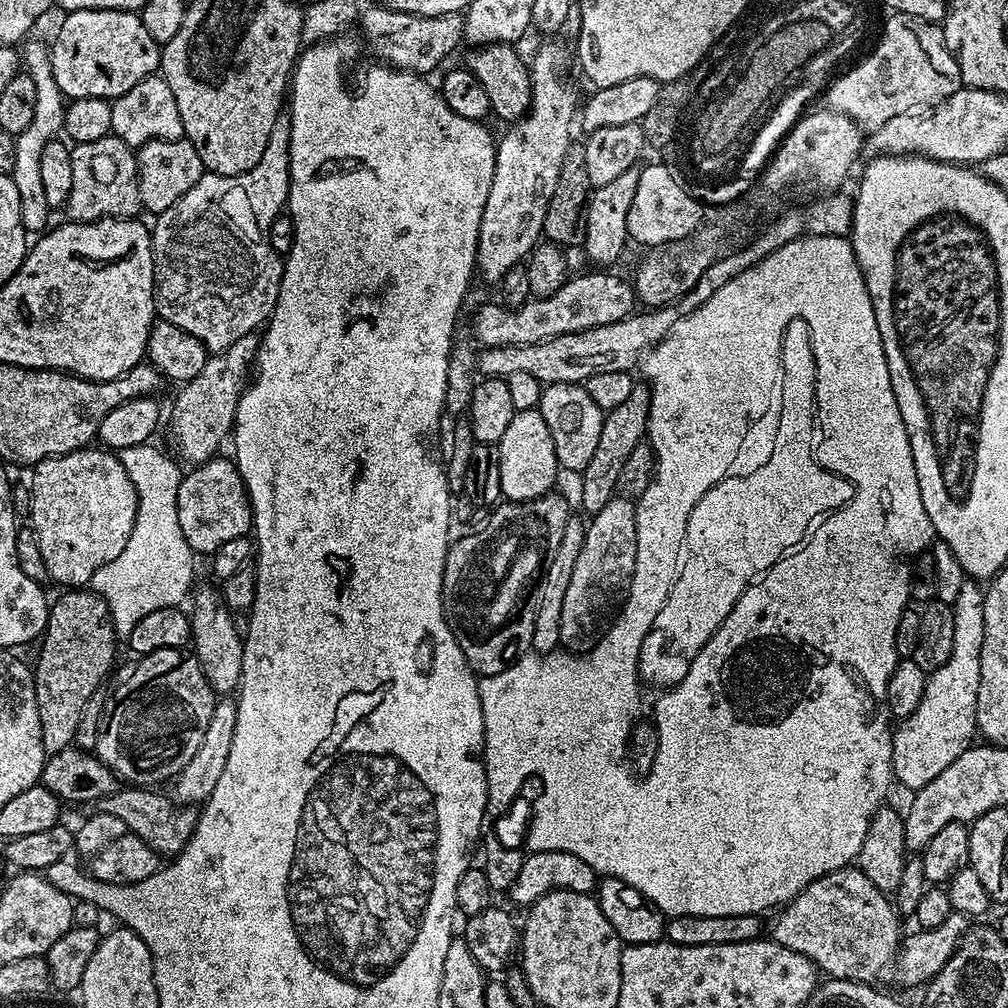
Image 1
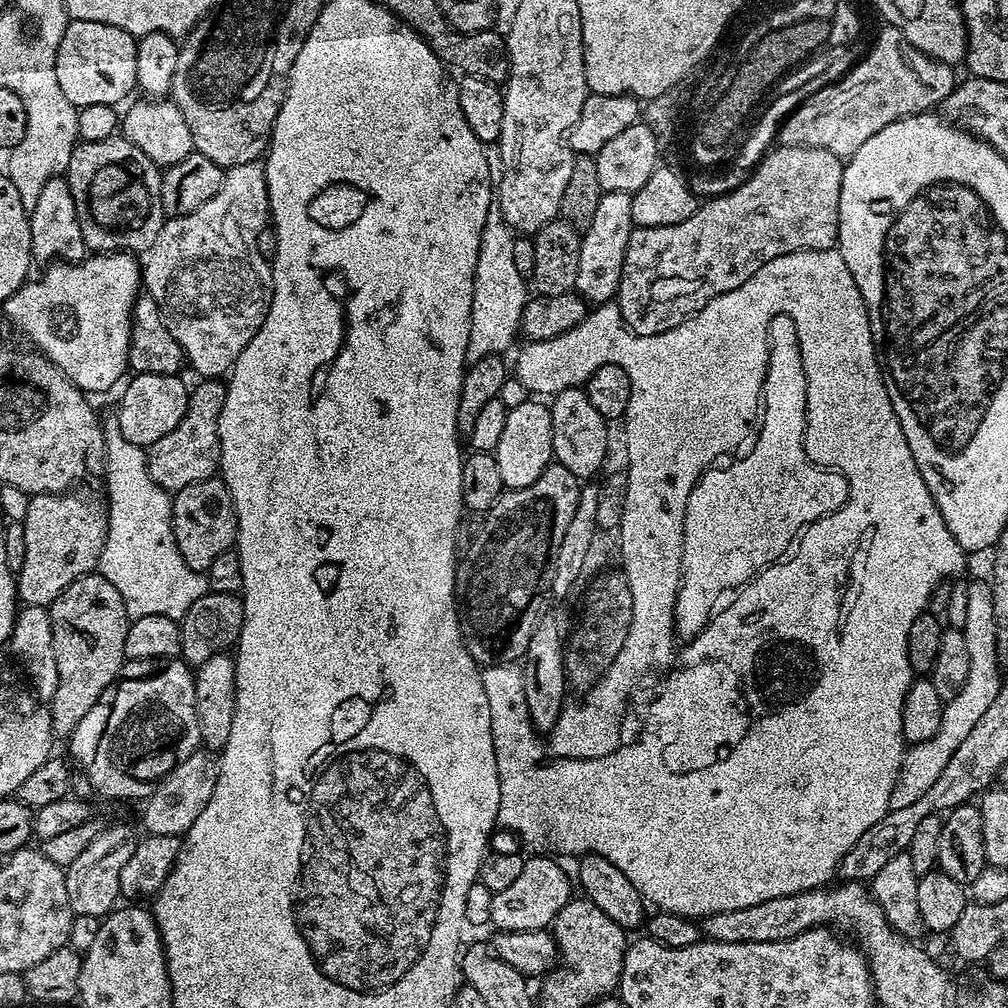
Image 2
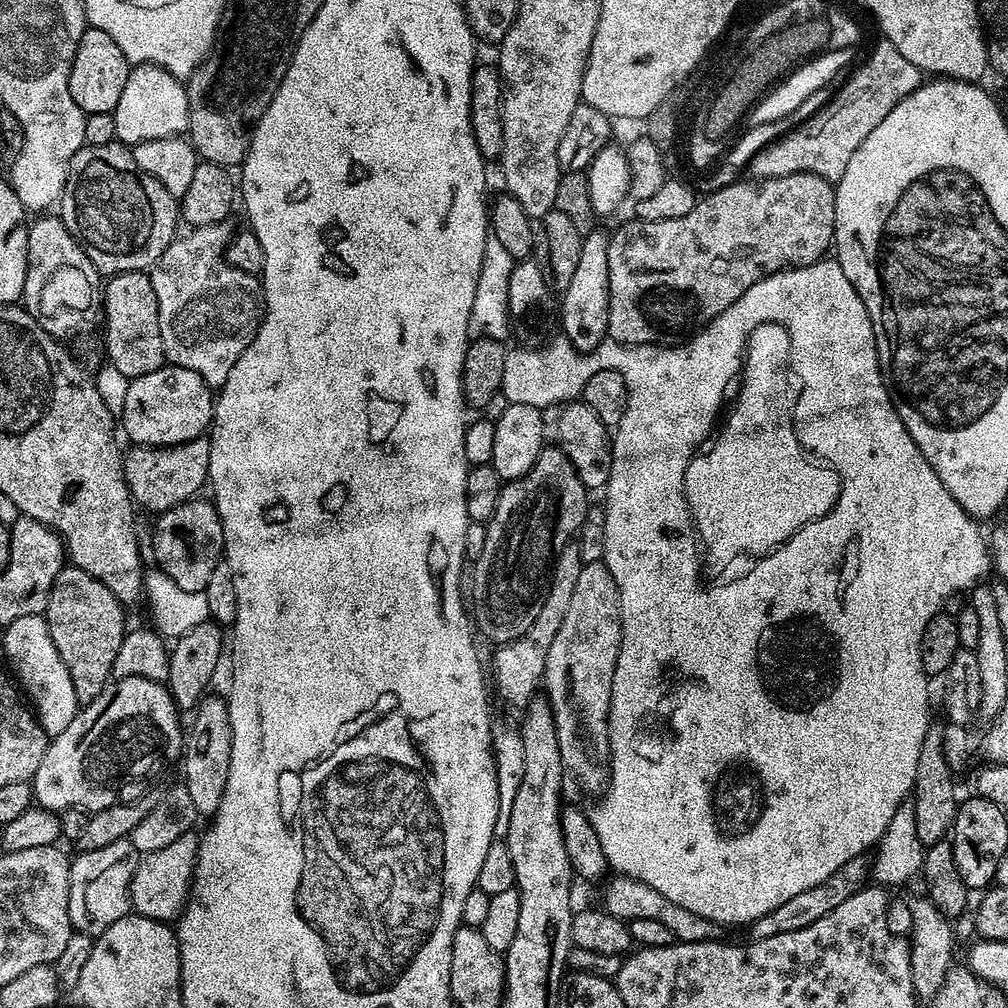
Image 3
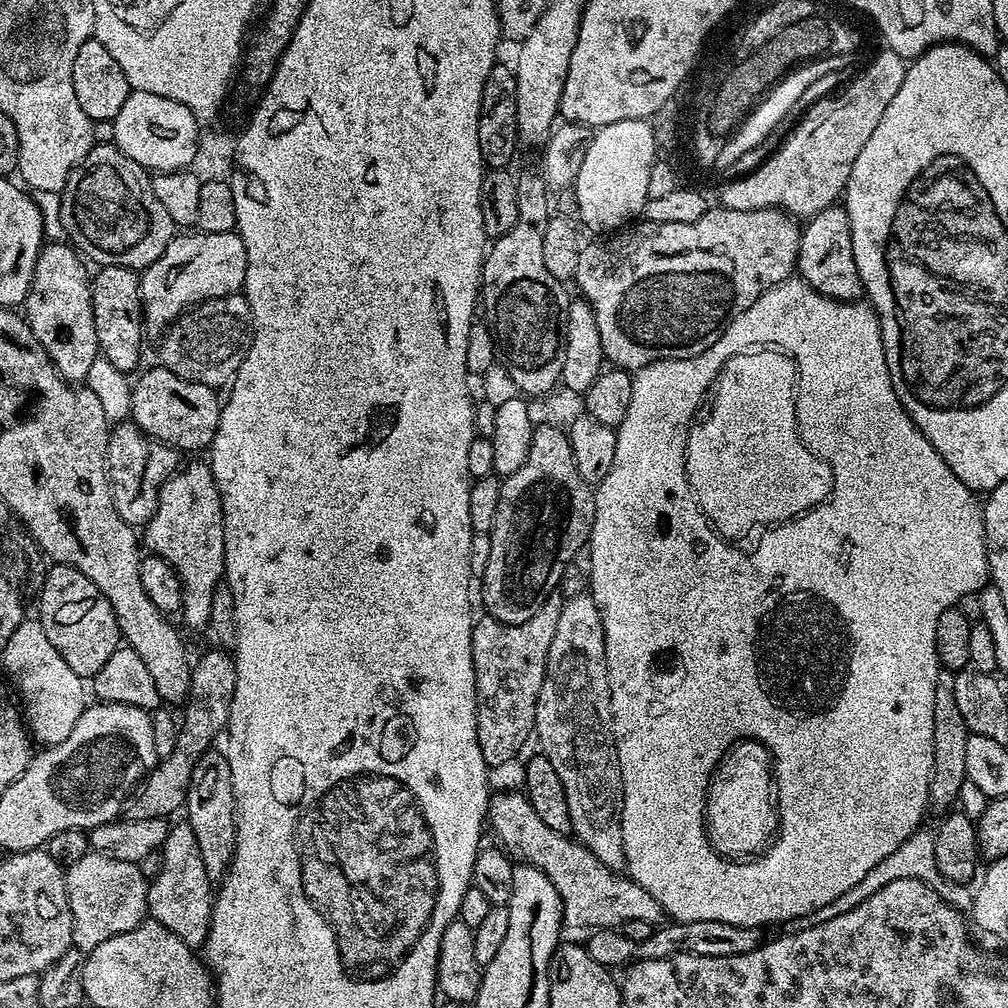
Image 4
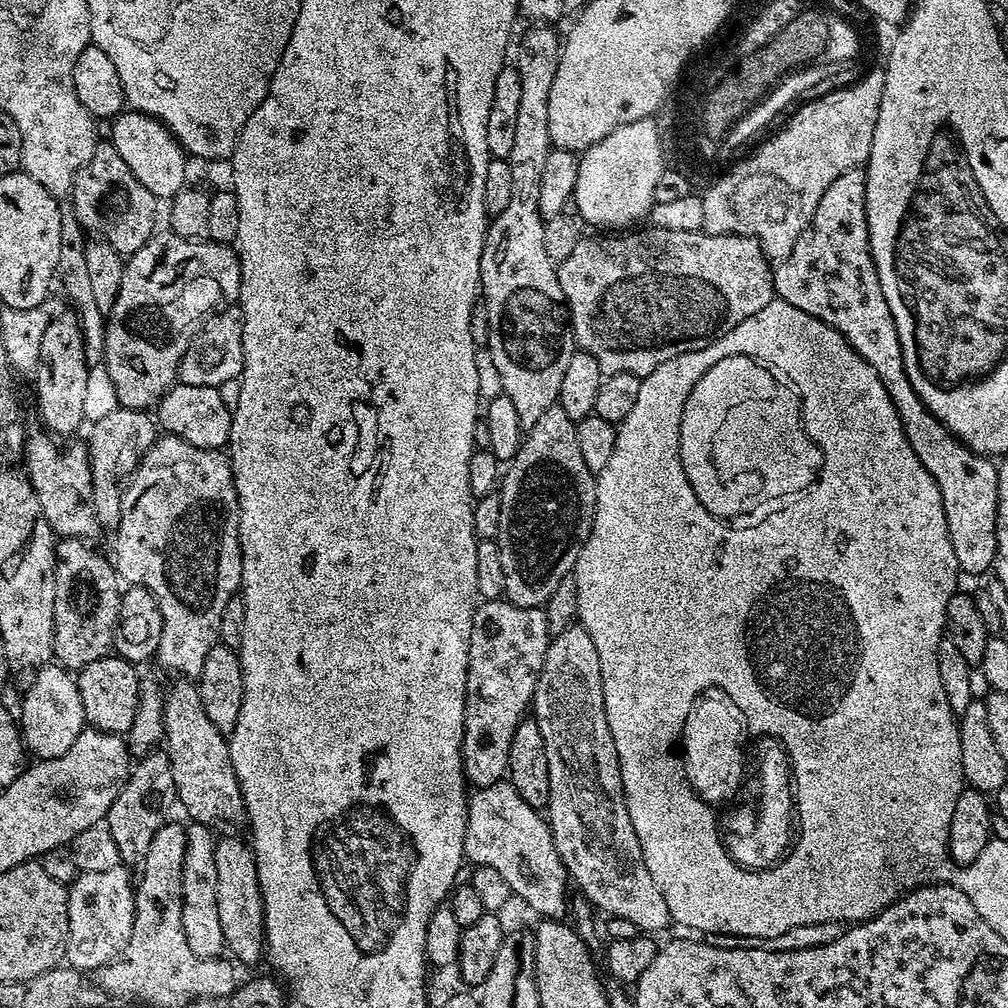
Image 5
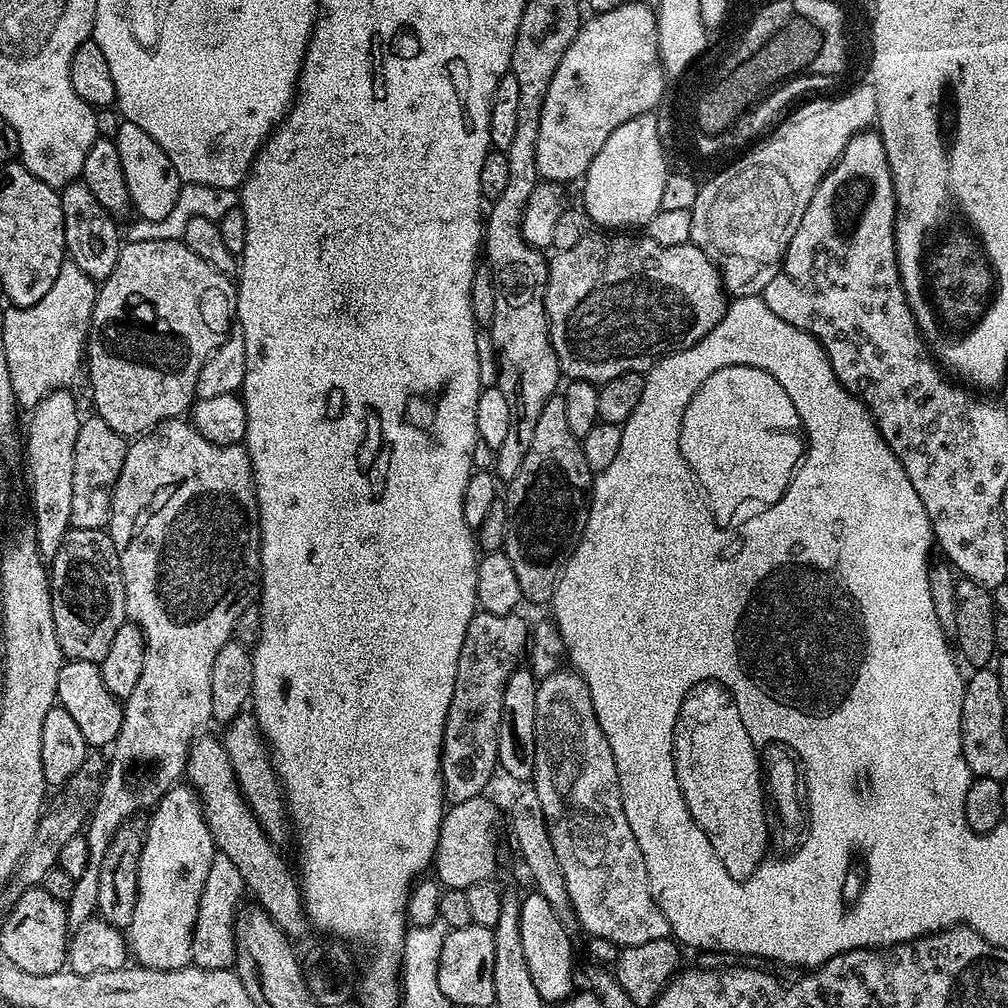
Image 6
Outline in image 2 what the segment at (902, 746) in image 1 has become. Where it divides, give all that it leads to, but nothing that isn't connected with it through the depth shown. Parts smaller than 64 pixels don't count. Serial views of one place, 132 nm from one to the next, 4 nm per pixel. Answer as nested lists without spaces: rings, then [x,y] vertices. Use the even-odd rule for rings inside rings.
[[[987,579],[971,581],[968,584],[968,601],[966,602],[966,626],[962,629],[966,638],[966,650],[970,650],[970,666],[968,677],[960,688],[960,693],[954,699],[947,701],[944,705],[942,722],[938,726],[938,734],[921,744],[911,745],[905,751],[904,761],[900,767],[900,777],[896,780],[896,788],[890,794],[890,808],[903,810],[918,802],[934,782],[938,782],[942,770],[946,770],[946,762],[954,758],[954,750],[962,746],[966,734],[978,726],[982,714],[998,698],[1002,681],[1000,681],[1000,664],[1002,657],[998,654],[996,645],[996,619],[994,618],[994,606],[992,598],[992,585]]]

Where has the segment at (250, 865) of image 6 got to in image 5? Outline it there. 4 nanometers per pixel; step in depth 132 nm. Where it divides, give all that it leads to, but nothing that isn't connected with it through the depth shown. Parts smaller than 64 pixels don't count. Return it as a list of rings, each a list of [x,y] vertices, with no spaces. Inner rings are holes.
[[[176,678],[164,697],[164,739],[174,770],[174,786],[179,807],[188,811],[188,820],[209,826],[244,824],[246,813],[240,783],[230,762],[228,736],[210,722],[202,706],[199,687],[191,679]]]

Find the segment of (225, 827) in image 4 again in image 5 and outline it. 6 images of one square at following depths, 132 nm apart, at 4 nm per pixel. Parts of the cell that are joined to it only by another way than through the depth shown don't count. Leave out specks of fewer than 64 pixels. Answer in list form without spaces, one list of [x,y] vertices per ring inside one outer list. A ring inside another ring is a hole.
[[[221,835],[214,846],[214,866],[218,869],[218,918],[222,922],[224,947],[229,953],[233,952],[231,955],[241,965],[256,964],[266,952],[264,903],[258,882],[256,854],[238,837]]]

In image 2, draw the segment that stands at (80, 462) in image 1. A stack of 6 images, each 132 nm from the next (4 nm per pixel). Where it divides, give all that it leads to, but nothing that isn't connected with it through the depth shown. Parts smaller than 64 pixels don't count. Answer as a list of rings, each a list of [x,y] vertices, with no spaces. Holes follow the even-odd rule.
[[[47,492],[46,494],[38,494],[30,499],[30,510],[26,510],[26,518],[22,521],[22,528],[24,528],[24,561],[21,562],[20,568],[18,564],[18,579],[16,582],[16,590],[19,599],[25,605],[32,605],[34,607],[48,608],[60,595],[72,585],[80,576],[87,576],[99,565],[100,556],[104,553],[104,544],[108,541],[108,517],[105,509],[100,508],[92,500],[83,500],[80,496],[72,496],[76,494],[53,494]]]

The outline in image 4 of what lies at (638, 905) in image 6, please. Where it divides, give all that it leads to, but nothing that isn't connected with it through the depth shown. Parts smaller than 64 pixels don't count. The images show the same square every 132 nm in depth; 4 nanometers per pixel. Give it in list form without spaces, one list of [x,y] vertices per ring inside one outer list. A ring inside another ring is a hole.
[[[588,592],[577,596],[567,597],[562,606],[562,614],[558,614],[558,630],[554,630],[554,642],[550,642],[550,650],[546,658],[546,674],[542,682],[542,690],[538,694],[536,703],[535,739],[540,739],[542,755],[550,758],[554,770],[558,773],[558,779],[562,782],[562,790],[566,790],[566,806],[570,806],[570,822],[572,823],[571,835],[579,843],[584,844],[590,850],[590,854],[605,864],[607,868],[617,870],[624,868],[624,847],[622,846],[622,826],[620,825],[620,809],[624,807],[624,779],[620,773],[620,763],[616,753],[616,737],[612,731],[612,707],[610,706],[610,682],[606,670],[606,646],[604,645],[604,627],[602,618],[598,614],[598,606],[594,606],[594,598]]]

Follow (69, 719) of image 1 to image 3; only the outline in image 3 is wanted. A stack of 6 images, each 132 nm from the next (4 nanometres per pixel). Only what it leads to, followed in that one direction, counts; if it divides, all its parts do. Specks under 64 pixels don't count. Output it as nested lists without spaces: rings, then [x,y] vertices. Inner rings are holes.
[[[65,566],[52,583],[43,617],[49,624],[54,646],[70,672],[74,693],[80,702],[95,698],[102,689],[109,687],[113,679],[114,657],[118,654],[118,646],[122,646],[126,631],[124,612],[125,605],[114,598],[101,580],[86,574],[86,570]]]

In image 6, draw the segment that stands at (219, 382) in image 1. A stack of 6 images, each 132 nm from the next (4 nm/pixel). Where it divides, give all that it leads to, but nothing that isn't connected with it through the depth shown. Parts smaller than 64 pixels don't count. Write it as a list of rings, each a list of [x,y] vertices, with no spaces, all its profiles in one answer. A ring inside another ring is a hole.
[[[92,414],[90,418],[81,419],[78,430],[78,442],[74,442],[74,494],[70,505],[70,522],[72,527],[82,530],[107,529],[108,519],[112,513],[112,487],[116,484],[118,474],[122,470],[122,462],[126,462],[129,441],[119,436],[101,416]]]

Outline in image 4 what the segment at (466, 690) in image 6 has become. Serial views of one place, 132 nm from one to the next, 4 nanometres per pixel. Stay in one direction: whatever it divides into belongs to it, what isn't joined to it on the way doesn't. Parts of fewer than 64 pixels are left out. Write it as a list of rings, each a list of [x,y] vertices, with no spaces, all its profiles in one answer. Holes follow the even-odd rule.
[[[553,594],[546,598],[544,605],[538,610],[538,614],[534,614],[534,618],[530,618],[521,624],[509,624],[507,627],[502,622],[498,622],[494,617],[484,614],[473,623],[472,626],[472,665],[474,666],[474,678],[476,679],[476,717],[478,718],[478,746],[482,750],[482,758],[488,764],[489,769],[496,770],[503,764],[508,764],[520,751],[524,748],[528,736],[533,735],[536,726],[536,703],[538,702],[538,694],[542,690],[542,682],[546,674],[546,658],[550,650],[550,642],[554,642],[554,630],[558,630],[558,614],[562,614],[562,606],[565,597],[559,594]]]

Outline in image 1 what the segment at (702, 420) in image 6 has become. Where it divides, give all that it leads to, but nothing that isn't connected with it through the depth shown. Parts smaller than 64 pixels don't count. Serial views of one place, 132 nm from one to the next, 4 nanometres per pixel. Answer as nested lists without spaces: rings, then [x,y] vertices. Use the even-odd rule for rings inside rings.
[[[791,320],[782,334],[779,380],[787,383],[786,399],[783,420],[780,423],[779,443],[776,443],[775,457],[771,464],[750,476],[748,480],[729,480],[715,491],[702,494],[702,498],[698,498],[698,506],[690,510],[684,545],[679,548],[680,573],[677,576],[675,573],[662,603],[657,607],[656,617],[642,642],[642,650],[636,660],[638,676],[643,683],[645,680],[648,684],[657,684],[660,690],[667,690],[682,682],[702,646],[706,646],[718,626],[722,626],[722,622],[749,584],[774,567],[783,556],[799,548],[817,518],[837,512],[852,501],[854,489],[851,480],[839,476],[837,472],[833,476],[824,476],[824,472],[820,472],[820,468],[812,464],[814,425],[817,423],[816,359],[812,349],[812,335],[806,322]]]

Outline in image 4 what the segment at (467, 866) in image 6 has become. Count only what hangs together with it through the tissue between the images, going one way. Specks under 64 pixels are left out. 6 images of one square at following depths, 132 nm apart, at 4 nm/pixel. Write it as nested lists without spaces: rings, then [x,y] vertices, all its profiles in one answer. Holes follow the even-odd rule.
[[[523,791],[500,792],[488,801],[487,827],[497,836],[499,847],[511,854],[517,861],[533,864],[550,882],[562,898],[564,924],[572,928],[619,929],[621,924],[637,920],[659,925],[665,919],[664,907],[638,882],[617,869],[607,868],[598,862],[584,844],[577,842],[571,835],[550,830],[530,806]]]

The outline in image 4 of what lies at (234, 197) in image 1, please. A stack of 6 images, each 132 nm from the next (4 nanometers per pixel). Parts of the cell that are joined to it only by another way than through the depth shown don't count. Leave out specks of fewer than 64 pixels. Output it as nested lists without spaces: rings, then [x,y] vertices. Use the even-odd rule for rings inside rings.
[[[243,294],[219,296],[189,308],[163,333],[159,363],[178,378],[219,389],[236,375],[252,345],[252,311]]]

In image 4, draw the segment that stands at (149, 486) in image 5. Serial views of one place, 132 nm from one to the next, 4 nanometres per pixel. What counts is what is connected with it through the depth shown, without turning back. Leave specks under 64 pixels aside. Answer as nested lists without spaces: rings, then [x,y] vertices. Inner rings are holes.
[[[207,463],[187,464],[160,487],[152,521],[146,525],[146,548],[176,569],[176,577],[184,589],[182,616],[204,630],[208,628],[214,590],[224,580],[224,511],[211,467]]]

